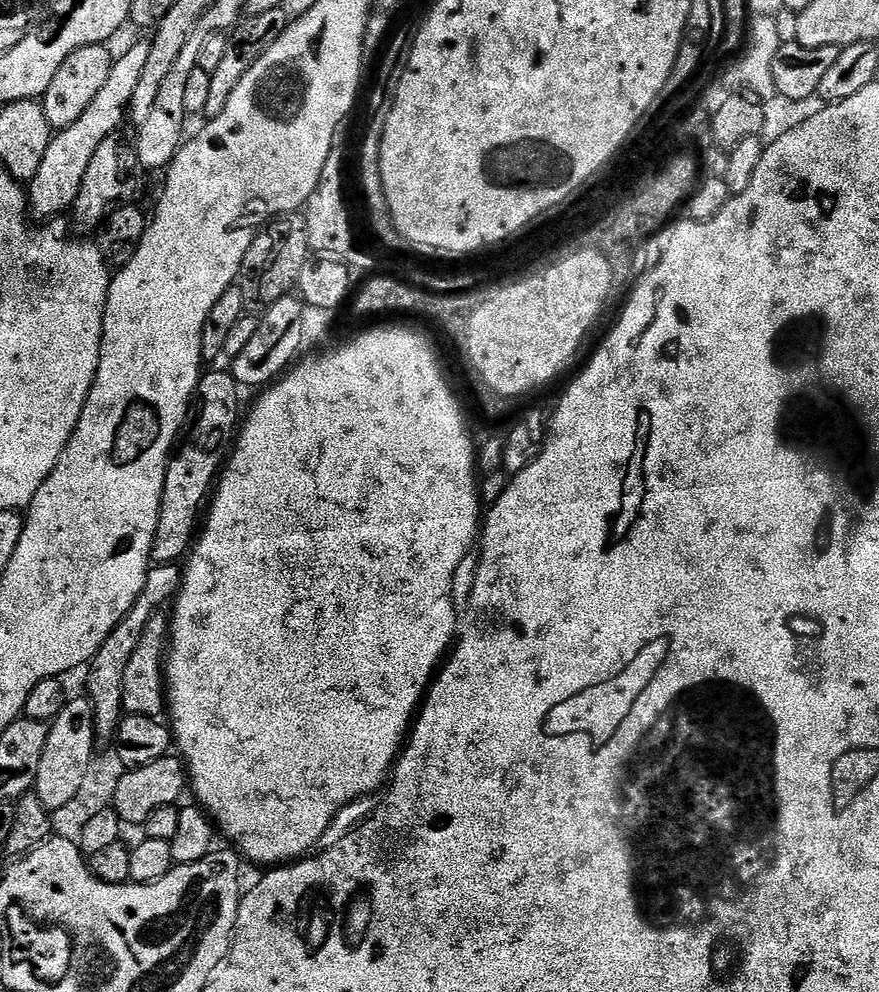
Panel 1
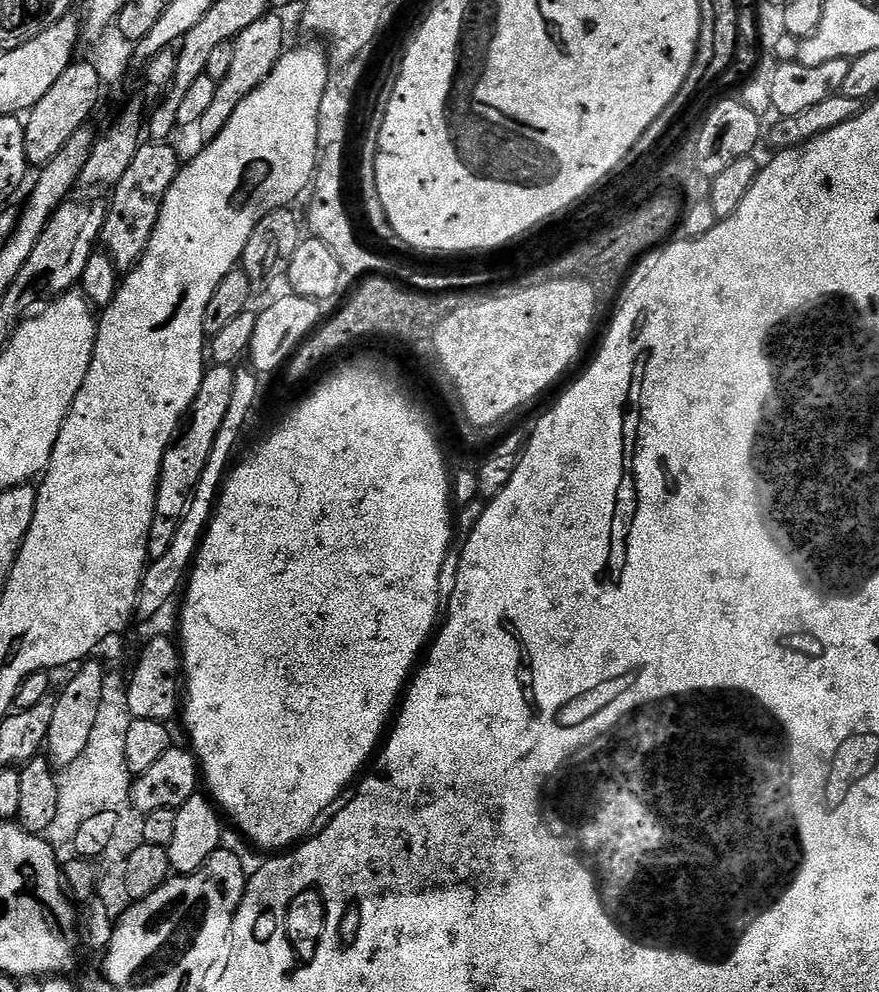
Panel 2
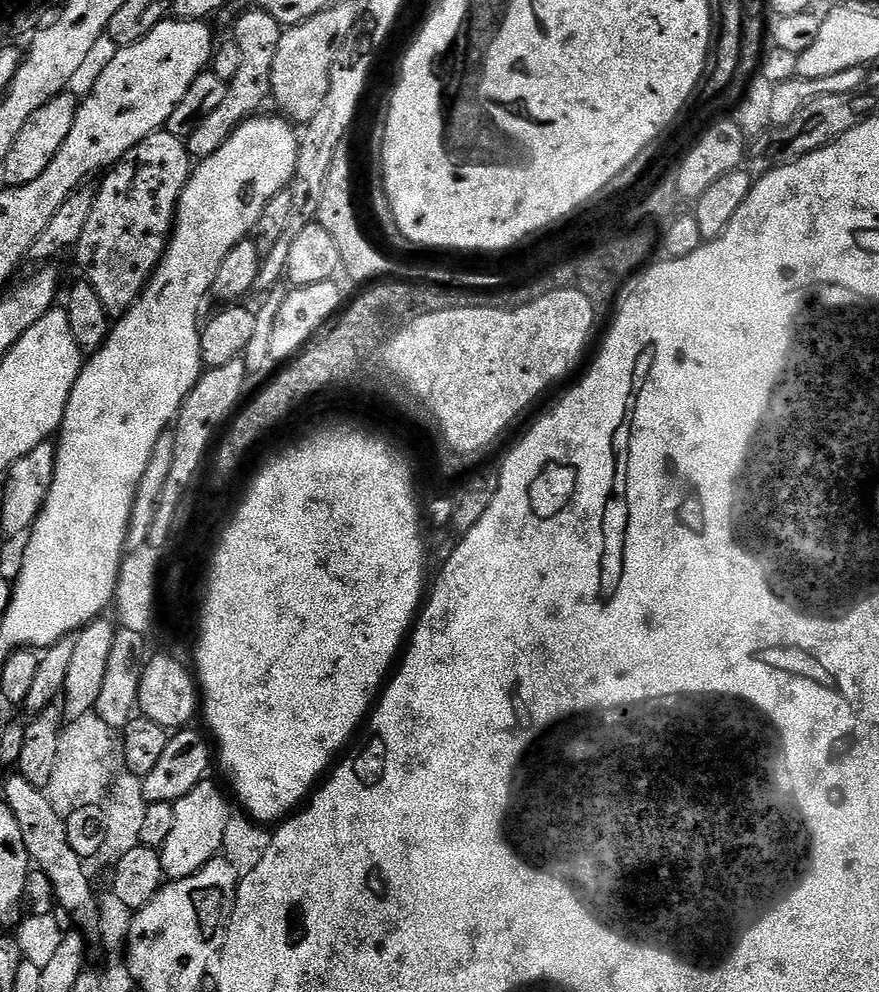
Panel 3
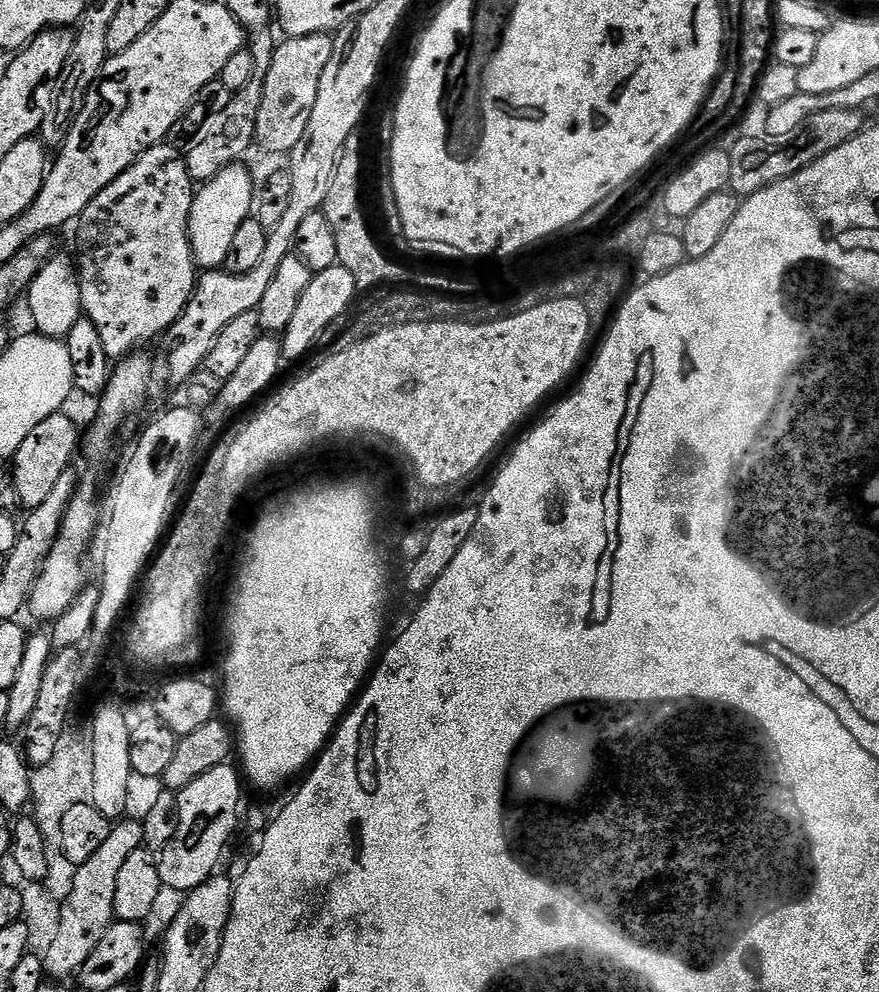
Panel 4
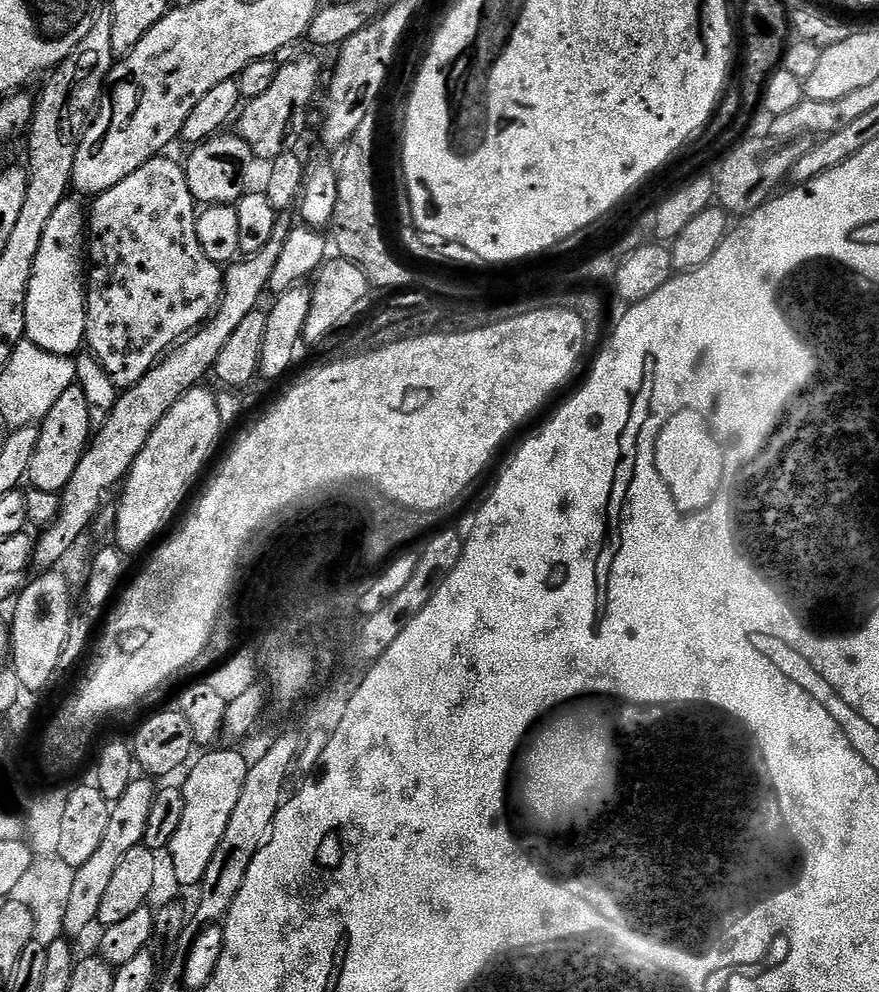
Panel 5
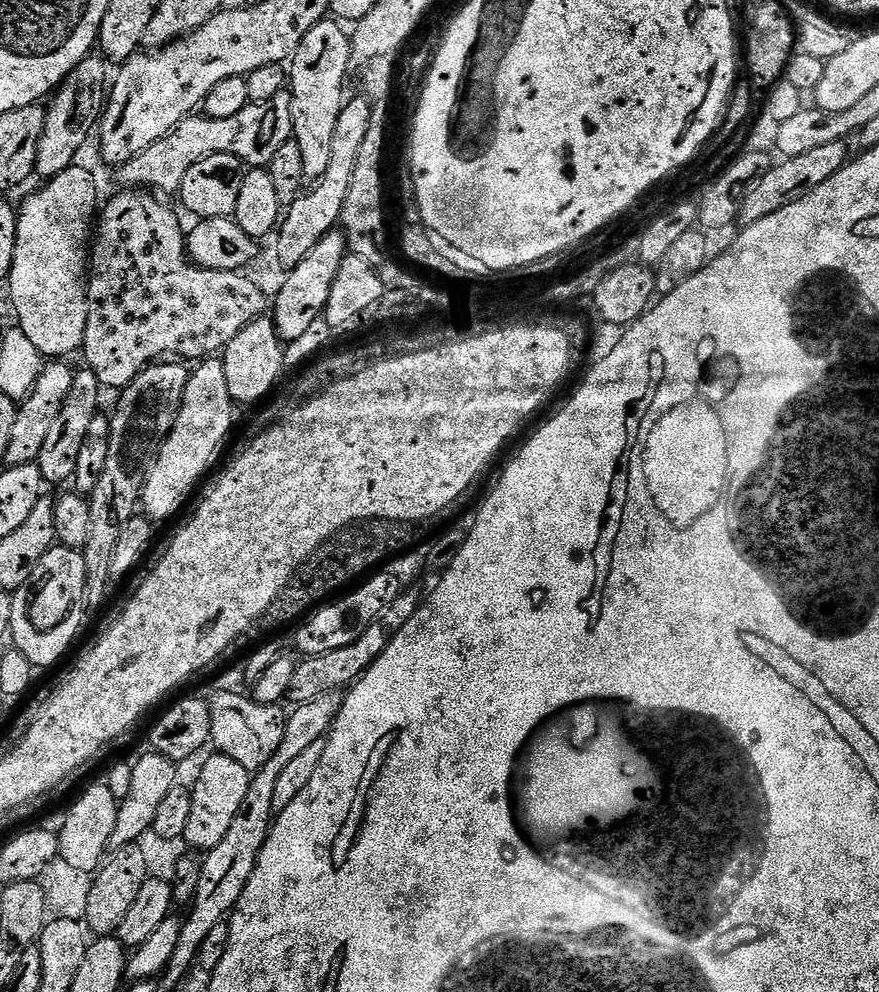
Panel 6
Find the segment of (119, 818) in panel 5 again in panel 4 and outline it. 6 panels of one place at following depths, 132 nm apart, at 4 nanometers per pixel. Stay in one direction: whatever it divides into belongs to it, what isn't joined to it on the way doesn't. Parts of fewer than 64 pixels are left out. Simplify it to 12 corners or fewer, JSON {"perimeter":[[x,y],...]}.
{"perimeter":[[113,823],[63,893],[45,973],[72,976],[114,922],[114,886],[144,826]]}

